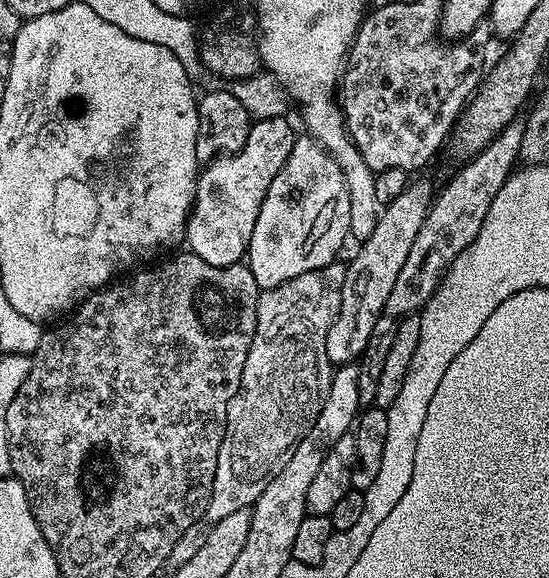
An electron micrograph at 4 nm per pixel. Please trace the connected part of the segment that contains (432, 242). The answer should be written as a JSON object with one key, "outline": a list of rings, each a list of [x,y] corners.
{"outline":[[[516,120],[509,126],[503,127],[493,142],[483,148],[478,155],[470,157],[464,163],[466,165],[446,184],[440,194],[438,191],[434,197],[427,211],[426,220],[413,240],[408,257],[405,258],[405,264],[397,274],[392,293],[385,300],[385,306],[377,318],[373,334],[370,335],[369,345],[360,359],[358,400],[362,407],[370,407],[375,401],[377,382],[380,380],[382,367],[385,366],[385,359],[393,339],[397,336],[400,323],[406,317],[416,315],[427,304],[439,287],[448,265],[455,260],[457,254],[472,244],[473,238],[480,232],[493,198],[500,192],[501,186],[518,163],[523,137],[522,121]]]}

